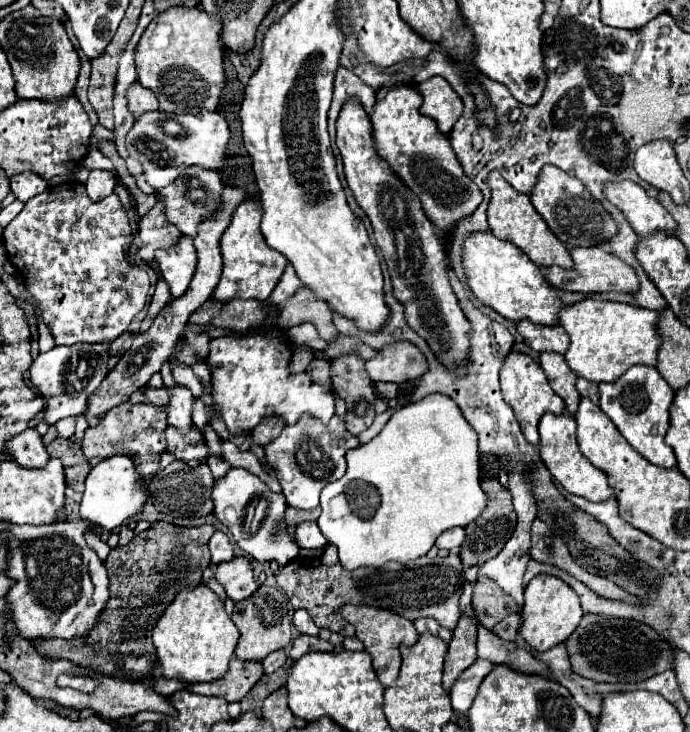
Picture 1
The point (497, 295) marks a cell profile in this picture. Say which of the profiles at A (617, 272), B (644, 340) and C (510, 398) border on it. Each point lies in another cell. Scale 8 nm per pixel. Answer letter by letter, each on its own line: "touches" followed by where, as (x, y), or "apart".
A: touches (548, 281)
B: touches (559, 314)
C: apart

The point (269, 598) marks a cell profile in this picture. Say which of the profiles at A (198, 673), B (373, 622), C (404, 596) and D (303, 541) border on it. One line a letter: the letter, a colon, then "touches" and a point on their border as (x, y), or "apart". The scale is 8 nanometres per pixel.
A: touches (239, 633)
B: apart
C: touches (285, 596)
D: apart

